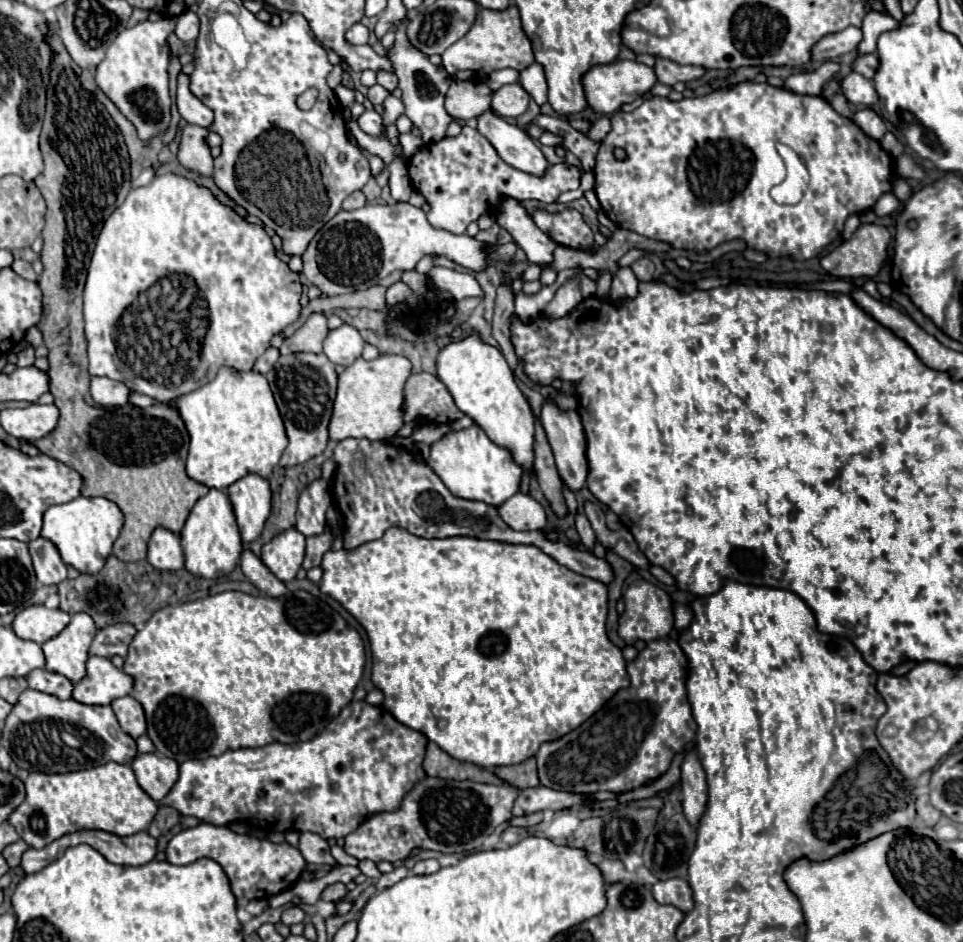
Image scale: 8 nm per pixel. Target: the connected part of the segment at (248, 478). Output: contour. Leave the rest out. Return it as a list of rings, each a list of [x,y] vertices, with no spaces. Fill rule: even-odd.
[[[245,475],[227,487],[227,497],[233,505],[233,515],[239,525],[243,543],[255,541],[271,511],[269,481],[259,475]]]

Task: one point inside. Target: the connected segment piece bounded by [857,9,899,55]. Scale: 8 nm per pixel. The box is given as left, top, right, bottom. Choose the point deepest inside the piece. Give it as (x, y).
(874, 23)

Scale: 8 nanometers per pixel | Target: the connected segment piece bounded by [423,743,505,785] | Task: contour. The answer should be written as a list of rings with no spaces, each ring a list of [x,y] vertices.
[[[429,743],[427,745],[427,755],[423,761],[423,769],[429,777],[441,777],[441,779],[455,779],[455,781],[481,781],[481,783],[491,783],[491,785],[501,785],[501,781],[493,771],[477,767],[473,763],[457,761],[449,757],[445,751],[441,751],[437,745]]]

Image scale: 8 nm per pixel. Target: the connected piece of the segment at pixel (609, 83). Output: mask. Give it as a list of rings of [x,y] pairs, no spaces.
[[[613,61],[607,65],[595,65],[593,69],[589,69],[585,73],[585,77],[581,77],[587,105],[595,113],[601,113],[601,115],[611,115],[611,113],[619,111],[621,105],[631,103],[637,97],[649,93],[651,87],[655,85],[655,81],[657,81],[657,77],[655,77],[653,69],[643,63],[637,63],[637,61]]]

